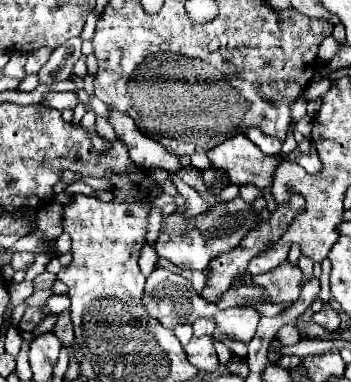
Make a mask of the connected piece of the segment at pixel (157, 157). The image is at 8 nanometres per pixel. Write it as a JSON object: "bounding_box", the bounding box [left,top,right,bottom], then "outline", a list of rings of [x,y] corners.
{"bounding_box":[108,109,184,175],"outline":[[[110,109],[108,123],[114,127],[118,139],[124,141],[124,145],[128,147],[130,159],[134,163],[138,163],[138,167],[164,169],[170,175],[176,175],[180,169],[184,169],[180,159],[176,155],[168,153],[162,143],[158,143],[152,137],[148,137],[146,133],[142,133],[130,115],[126,115],[118,109]]]}

